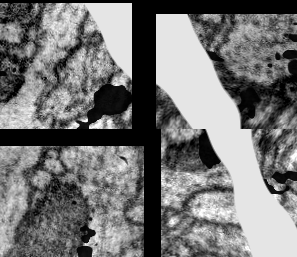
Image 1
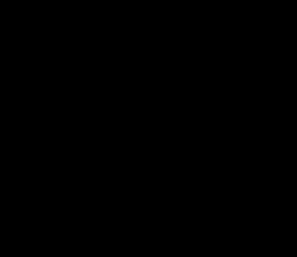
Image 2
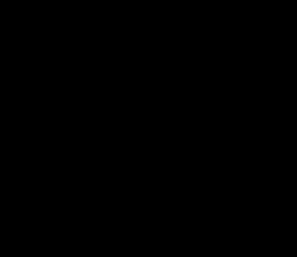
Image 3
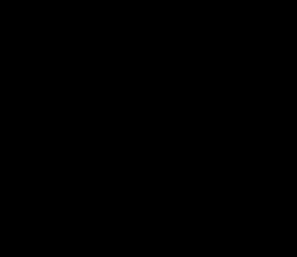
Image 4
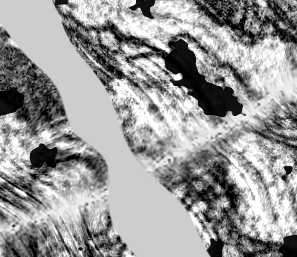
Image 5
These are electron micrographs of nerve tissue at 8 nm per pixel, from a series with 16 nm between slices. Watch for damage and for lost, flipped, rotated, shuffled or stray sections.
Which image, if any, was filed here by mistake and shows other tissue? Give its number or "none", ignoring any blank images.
none

